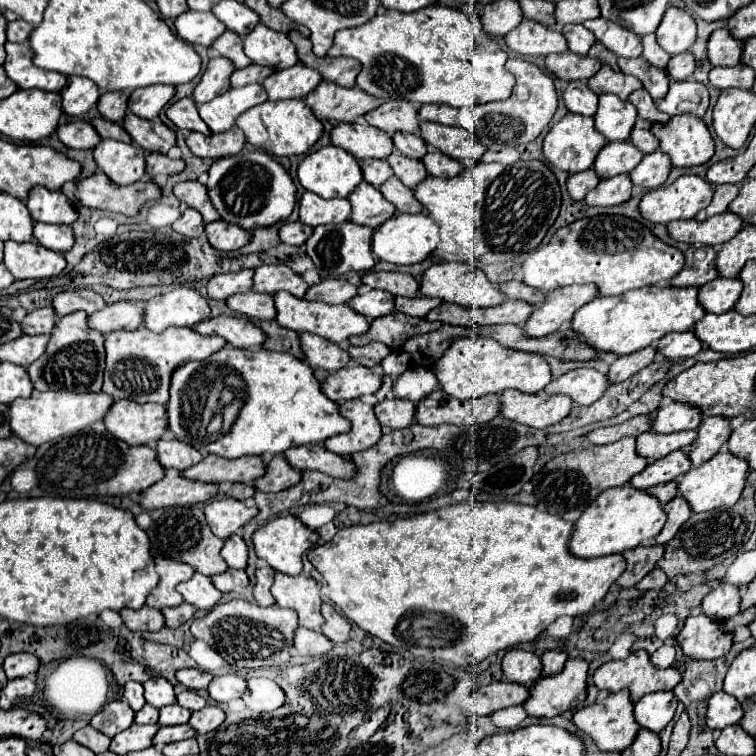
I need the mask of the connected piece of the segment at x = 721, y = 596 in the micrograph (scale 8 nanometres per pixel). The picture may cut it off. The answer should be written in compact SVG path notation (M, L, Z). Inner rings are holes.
M721 583L703 599L703 613L715 621L727 621L739 613L741 595L739 587Z

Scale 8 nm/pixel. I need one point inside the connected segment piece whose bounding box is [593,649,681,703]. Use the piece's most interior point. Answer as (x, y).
(637, 673)

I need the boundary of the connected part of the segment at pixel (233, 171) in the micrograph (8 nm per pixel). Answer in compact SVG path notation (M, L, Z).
M247 151L217 159L209 169L207 189L221 219L249 231L285 221L293 213L297 193L291 175L265 151Z

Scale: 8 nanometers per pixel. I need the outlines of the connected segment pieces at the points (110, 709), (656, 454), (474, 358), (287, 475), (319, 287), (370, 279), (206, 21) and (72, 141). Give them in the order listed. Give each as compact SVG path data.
M111 701L91 719L91 727L107 737L115 737L117 733L129 729L133 719L135 711L125 701Z
M647 431L637 437L637 451L645 459L661 459L677 449L685 449L691 445L697 437L697 431L679 431L671 435L659 435L653 431Z
M489 337L455 339L443 357L435 363L433 373L443 393L455 399L473 399L489 393L503 393L505 389L517 389L521 393L539 393L551 381L551 369L547 361L537 353L521 353L503 349Z
M275 455L267 467L265 467L265 475L261 475L257 481L255 481L255 489L259 491L267 491L267 493L277 493L277 491L283 491L283 489L289 489L291 485L299 483L301 479L301 473L295 471L285 457L281 455Z
M323 279L321 283L313 285L307 289L307 293L303 295L303 299L309 301L325 301L325 299L333 299L335 303L347 303L349 299L353 299L357 295L355 285L347 283L345 279Z
M371 271L371 273L365 273L361 281L371 289L383 289L383 291L389 291L391 295L401 295L401 297L415 297L419 291L419 283L407 273Z
M187 11L175 19L175 29L187 43L209 47L227 27L213 13Z
M71 119L59 125L57 135L61 143L71 149L93 149L101 141L99 133L95 133L95 127L81 119Z

